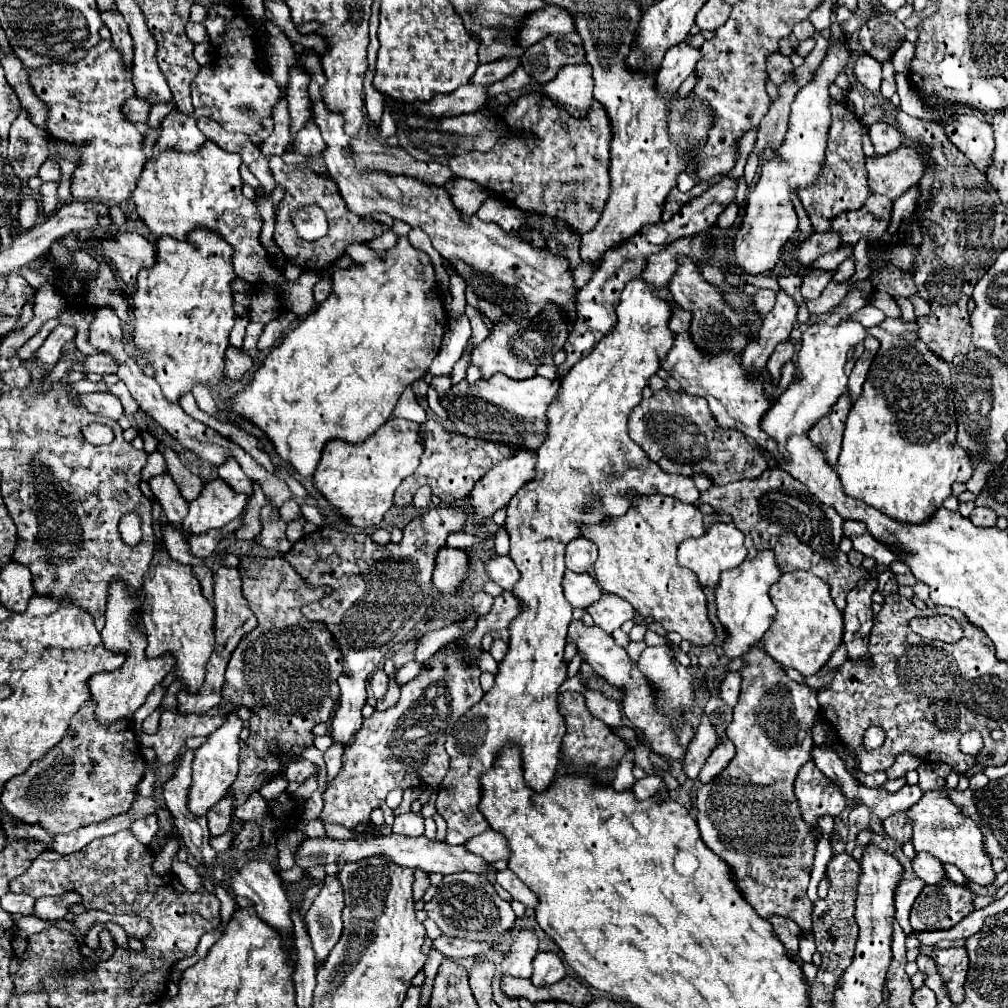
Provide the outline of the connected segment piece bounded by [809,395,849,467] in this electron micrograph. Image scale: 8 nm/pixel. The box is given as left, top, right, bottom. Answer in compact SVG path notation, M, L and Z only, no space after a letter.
M841 395L839 403L837 403L837 407L833 407L829 419L821 419L821 423L817 423L817 427L813 427L813 431L809 431L809 439L823 451L825 461L831 467L837 465L847 413L849 413L849 397Z

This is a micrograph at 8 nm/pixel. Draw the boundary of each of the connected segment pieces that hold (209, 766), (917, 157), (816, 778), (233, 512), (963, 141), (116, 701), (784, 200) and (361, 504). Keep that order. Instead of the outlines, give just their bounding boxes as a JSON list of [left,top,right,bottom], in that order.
[[189,711,243,815],[865,147,925,199],[793,763,847,825],[183,479,245,535],[945,111,993,171],[89,581,173,725],[733,23,853,275],[315,417,423,527]]

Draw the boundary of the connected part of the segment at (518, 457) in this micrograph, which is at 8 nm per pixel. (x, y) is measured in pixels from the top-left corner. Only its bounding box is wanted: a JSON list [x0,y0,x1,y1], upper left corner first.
[469,449,537,523]

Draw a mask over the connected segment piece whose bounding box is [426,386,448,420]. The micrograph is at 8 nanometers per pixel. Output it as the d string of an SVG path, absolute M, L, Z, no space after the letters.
M429 386L429 388L428 388L426 399L427 399L429 407L438 416L439 419L448 420L447 412L440 405L440 403L438 401L437 392L431 386Z

